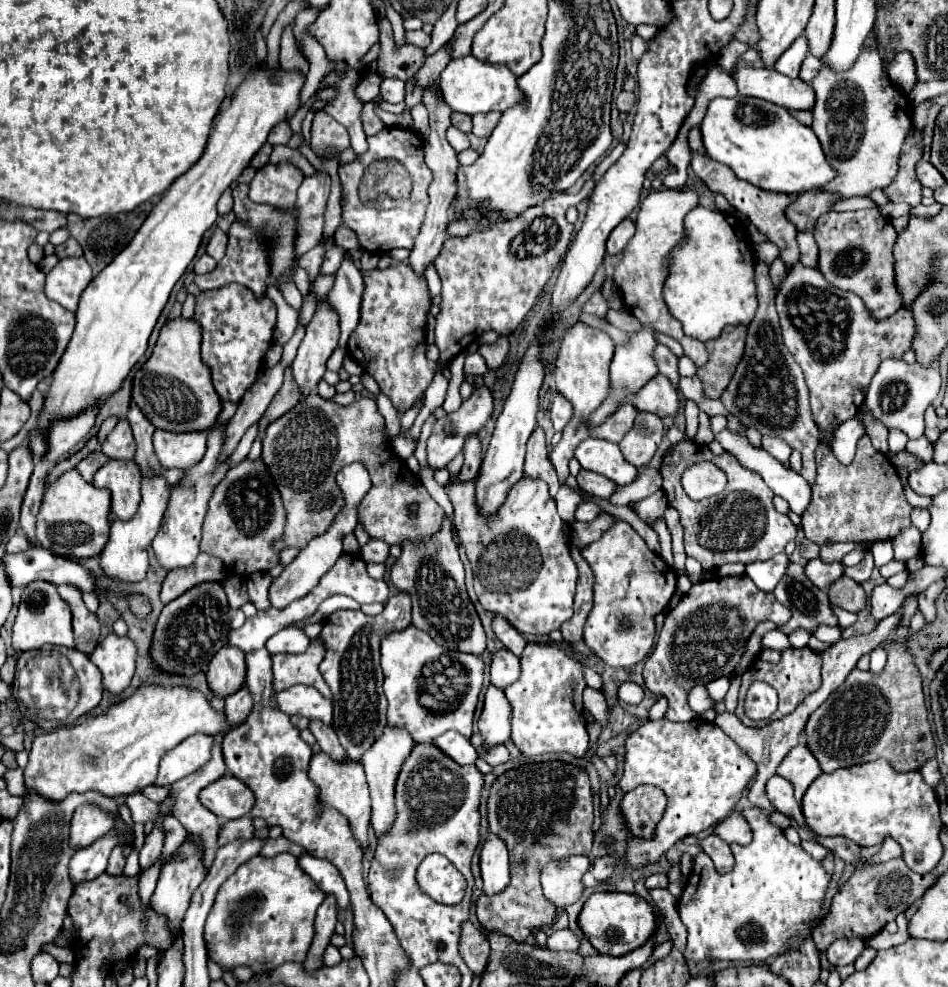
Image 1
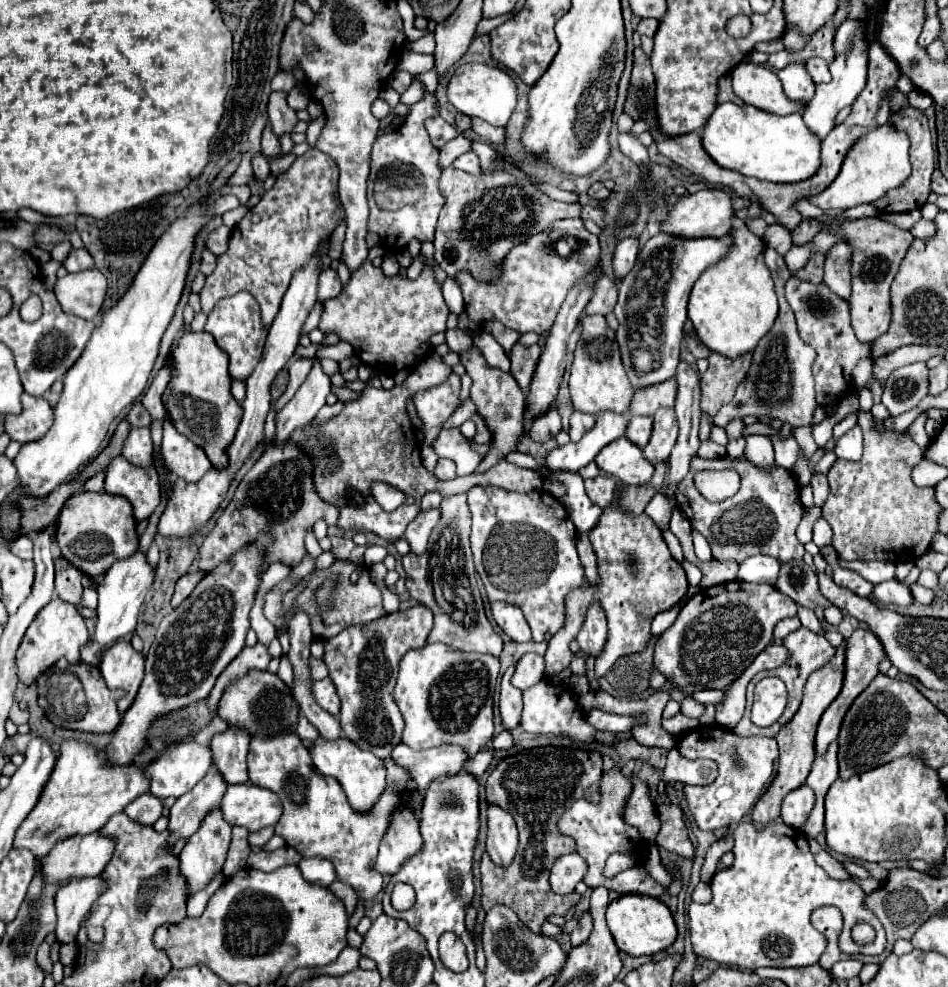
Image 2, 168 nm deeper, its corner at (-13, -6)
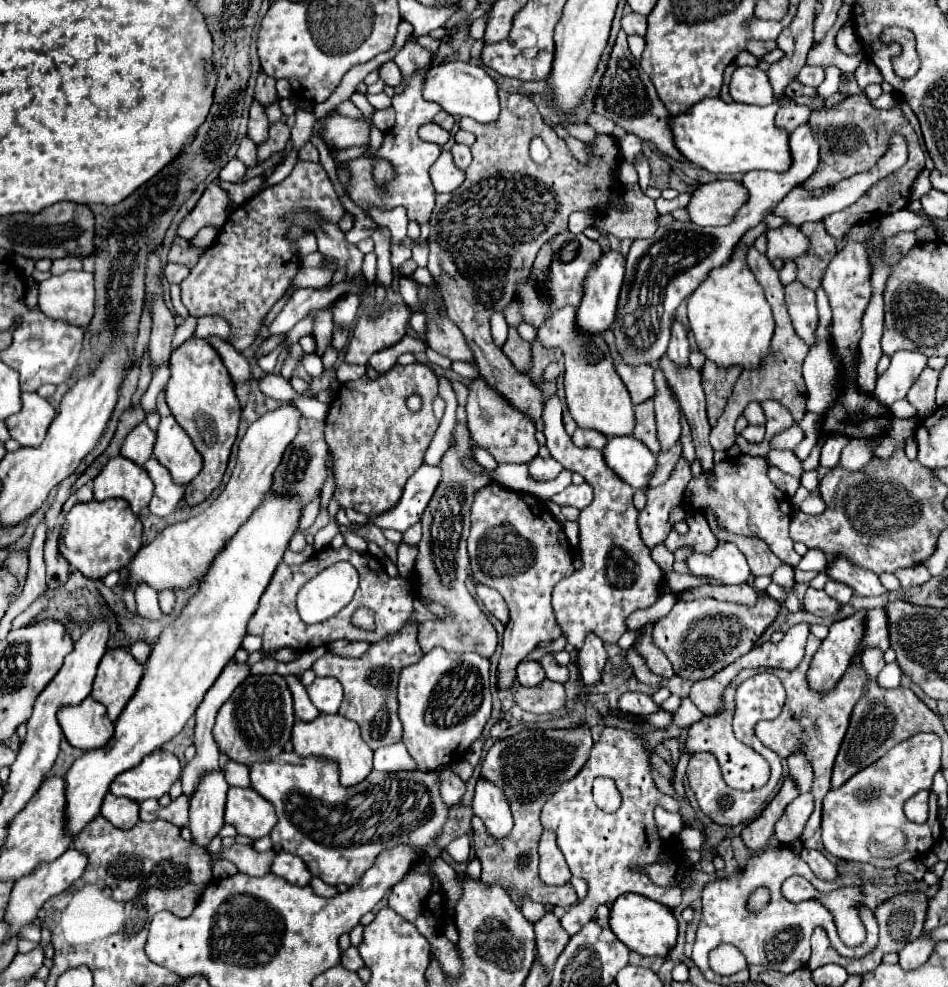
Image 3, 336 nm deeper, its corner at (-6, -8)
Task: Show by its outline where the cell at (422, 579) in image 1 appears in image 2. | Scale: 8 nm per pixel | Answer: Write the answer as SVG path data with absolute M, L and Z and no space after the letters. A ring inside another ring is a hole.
M466 493L444 497L440 503L440 521L432 529L424 555L404 555L406 587L410 595L434 613L434 627L428 643L446 643L458 651L478 651L498 657L502 653L502 637L486 619L482 597L476 585L476 571L470 551L470 511Z

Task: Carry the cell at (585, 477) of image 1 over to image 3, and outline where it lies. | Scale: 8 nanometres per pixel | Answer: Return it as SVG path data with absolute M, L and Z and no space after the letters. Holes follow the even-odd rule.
M587 483L569 485L565 491L555 495L551 501L555 501L557 505L573 505L577 509L585 509L593 501L593 489Z

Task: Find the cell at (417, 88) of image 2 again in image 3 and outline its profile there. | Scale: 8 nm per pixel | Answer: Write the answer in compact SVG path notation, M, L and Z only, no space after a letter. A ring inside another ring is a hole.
M367 93L367 99L369 99L369 103L371 103L375 109L389 109L389 107L391 107L391 99L389 99L385 93L377 93L377 95Z

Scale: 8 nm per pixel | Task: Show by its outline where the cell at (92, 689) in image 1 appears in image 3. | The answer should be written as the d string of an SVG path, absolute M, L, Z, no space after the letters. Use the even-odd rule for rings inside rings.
M91 697L83 699L79 705L65 705L59 709L57 719L65 739L83 751L107 745L113 735L113 723L109 721L107 711Z

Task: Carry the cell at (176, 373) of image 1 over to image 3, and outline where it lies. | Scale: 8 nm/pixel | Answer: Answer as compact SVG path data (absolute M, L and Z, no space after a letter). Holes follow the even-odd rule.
M191 337L171 353L169 361L171 379L165 387L165 399L175 421L191 437L195 449L203 457L201 473L187 485L185 503L199 505L205 501L215 487L219 487L223 473L227 469L229 453L237 437L237 425L241 417L241 407L235 397L233 381L219 357L207 339Z

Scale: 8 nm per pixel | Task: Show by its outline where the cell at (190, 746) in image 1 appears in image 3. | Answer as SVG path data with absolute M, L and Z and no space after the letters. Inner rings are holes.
M157 749L149 753L137 767L121 773L111 783L111 793L129 797L137 803L159 799L169 793L171 785L181 779L181 761L175 753Z

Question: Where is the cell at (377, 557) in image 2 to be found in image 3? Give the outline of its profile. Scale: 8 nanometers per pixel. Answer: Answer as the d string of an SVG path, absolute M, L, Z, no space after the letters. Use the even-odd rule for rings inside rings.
M351 531L345 534L345 544L357 551L368 552L367 543Z

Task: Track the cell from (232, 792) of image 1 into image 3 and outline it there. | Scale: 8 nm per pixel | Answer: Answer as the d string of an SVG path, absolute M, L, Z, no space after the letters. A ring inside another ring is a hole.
M229 787L225 821L233 825L239 835L259 839L271 833L277 823L277 815L275 807L251 787Z

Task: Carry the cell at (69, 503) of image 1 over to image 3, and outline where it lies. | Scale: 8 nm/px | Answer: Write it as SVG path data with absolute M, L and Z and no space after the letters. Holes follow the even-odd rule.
M123 499L77 503L65 517L59 533L59 551L73 569L89 579L103 579L111 571L123 571L141 549L141 521Z

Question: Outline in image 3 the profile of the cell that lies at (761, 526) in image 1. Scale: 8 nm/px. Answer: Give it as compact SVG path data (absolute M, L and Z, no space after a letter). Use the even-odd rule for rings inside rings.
M739 455L731 457L727 461L715 463L713 473L715 481L711 483L711 491L701 489L701 475L693 477L687 483L687 489L683 493L683 503L687 509L703 511L711 509L715 517L719 517L719 525L727 525L731 533L751 533L765 541L769 549L787 565L797 565L801 561L801 555L793 549L795 541L791 541L789 525L791 525L791 499L781 489L775 487L775 483L767 475L769 465L763 457L749 457Z

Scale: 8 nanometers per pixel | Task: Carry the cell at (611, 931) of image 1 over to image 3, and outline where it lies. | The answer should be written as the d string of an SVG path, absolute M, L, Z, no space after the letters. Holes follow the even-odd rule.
M627 893L623 897L617 897L615 903L611 905L609 925L611 925L613 933L617 935L617 939L621 943L625 943L631 951L639 953L639 955L665 957L675 947L677 919L673 917L671 909L667 909L665 905L661 905L657 901L651 901L651 899L643 897L643 895Z

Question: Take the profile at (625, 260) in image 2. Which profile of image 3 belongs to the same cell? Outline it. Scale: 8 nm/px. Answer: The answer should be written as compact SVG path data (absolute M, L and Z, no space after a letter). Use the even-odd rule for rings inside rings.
M607 251L601 255L601 259L591 267L591 271L585 277L585 295L577 309L577 325L591 333L603 333L611 327L615 311L617 311L617 299L623 285L625 275L625 255L619 251Z

